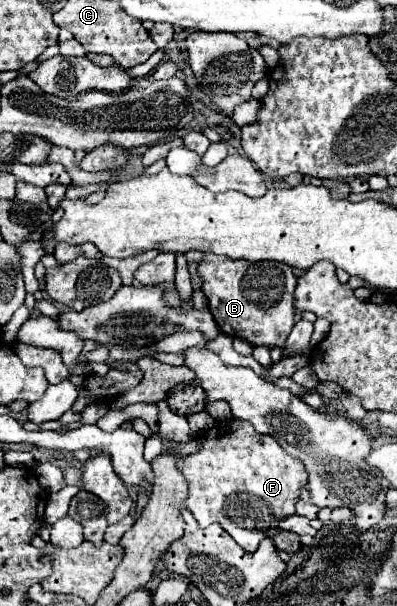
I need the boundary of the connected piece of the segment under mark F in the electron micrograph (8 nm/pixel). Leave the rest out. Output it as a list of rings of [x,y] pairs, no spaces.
[[[229,419],[199,437],[199,451],[177,461],[189,483],[185,507],[201,527],[219,523],[245,551],[255,551],[265,535],[279,531],[285,515],[295,513],[299,489],[307,485],[303,463],[291,457],[273,437],[257,433],[241,419]]]

